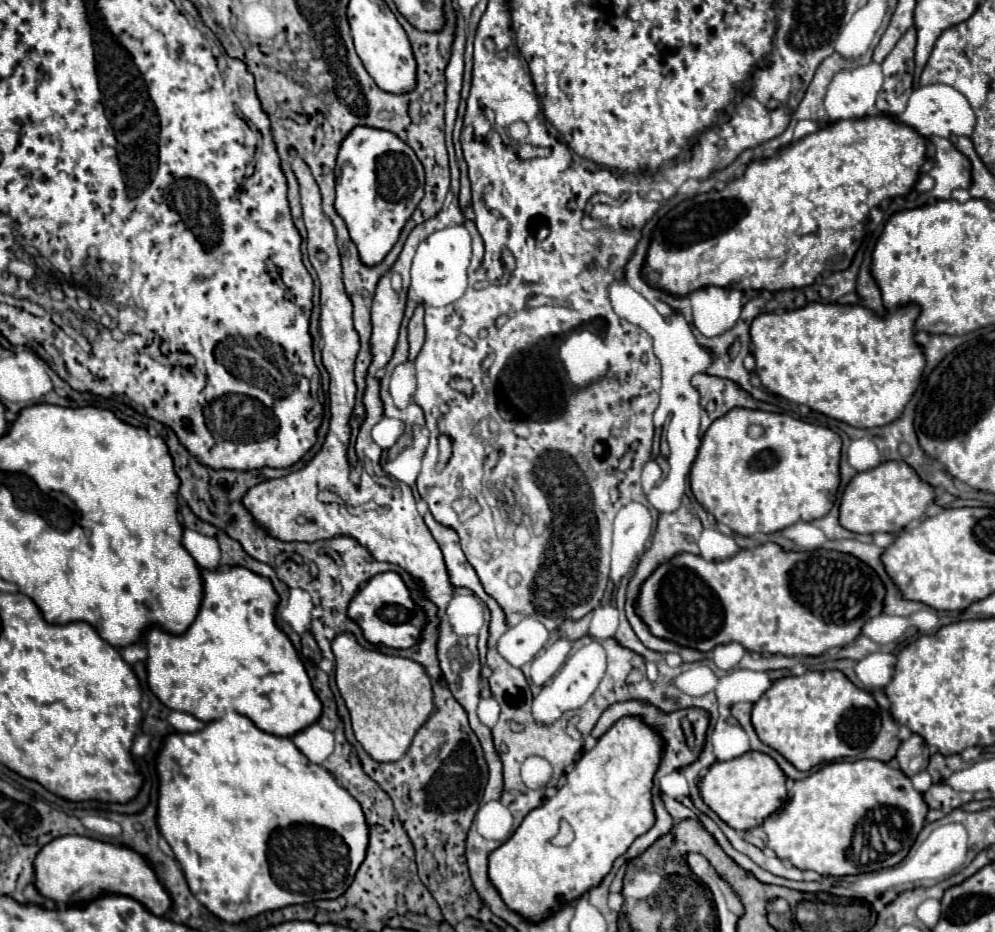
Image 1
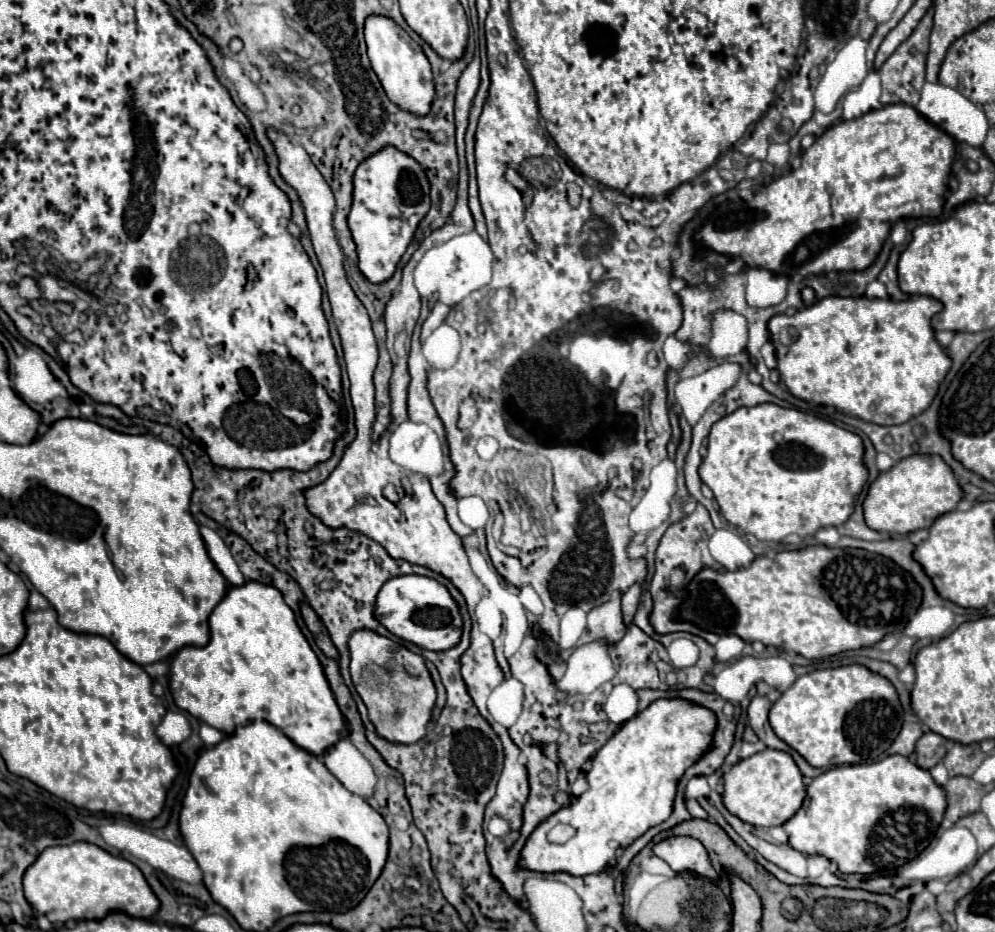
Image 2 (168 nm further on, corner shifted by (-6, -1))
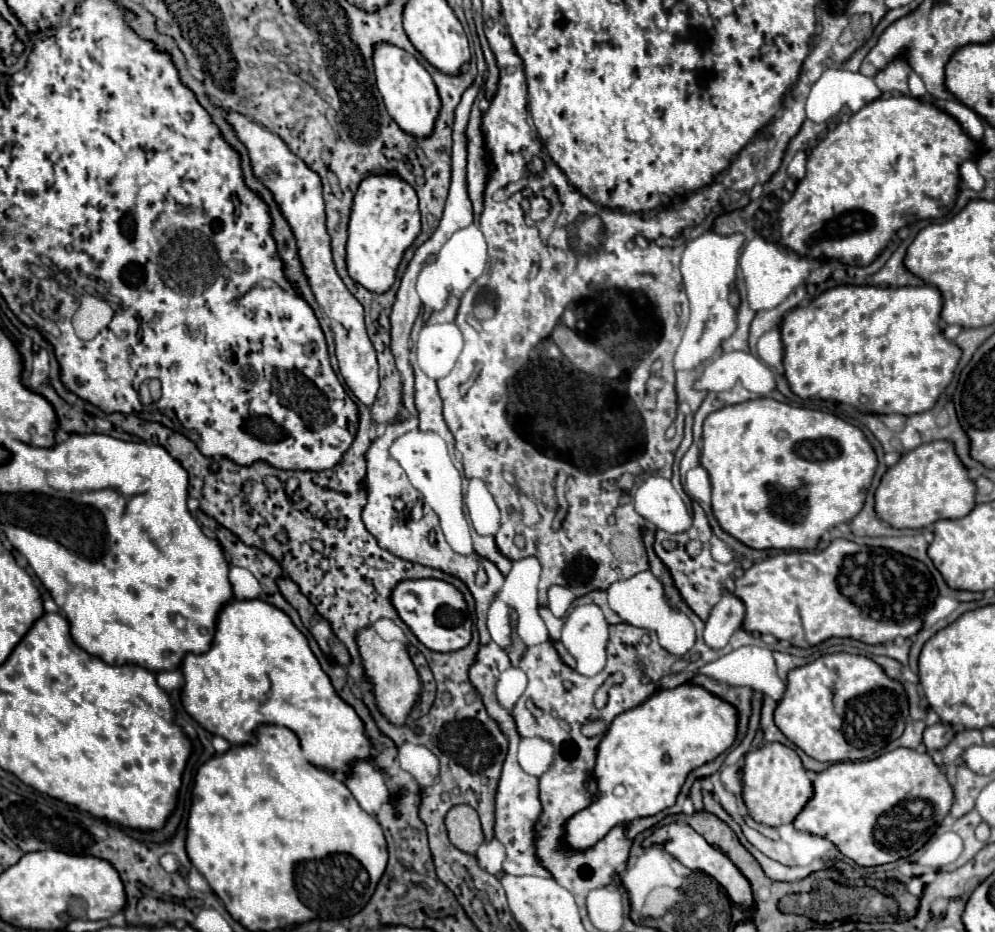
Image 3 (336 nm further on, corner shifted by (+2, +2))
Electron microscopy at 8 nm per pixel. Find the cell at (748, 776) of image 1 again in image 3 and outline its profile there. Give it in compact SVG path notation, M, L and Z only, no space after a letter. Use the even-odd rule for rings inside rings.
M768 743L766 747L748 753L742 771L744 771L742 797L748 807L748 813L754 821L770 827L792 823L814 793L812 781L808 779L808 771L804 769L802 759L794 749L782 743Z

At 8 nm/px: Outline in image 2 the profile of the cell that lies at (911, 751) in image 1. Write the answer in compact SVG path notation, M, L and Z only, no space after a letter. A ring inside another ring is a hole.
M926 732L916 744L916 766L930 770L946 754L946 740L934 732Z

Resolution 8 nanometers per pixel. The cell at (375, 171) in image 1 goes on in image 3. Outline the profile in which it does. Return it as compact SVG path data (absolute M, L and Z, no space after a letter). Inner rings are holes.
M370 175L360 183L360 189L356 191L354 197L354 207L350 215L350 225L348 225L348 245L346 245L346 263L348 263L348 273L350 277L366 287L372 293L386 293L394 281L396 281L396 269L402 261L404 251L414 243L414 239L420 233L420 211L418 211L418 197L414 189L404 183L396 175Z

